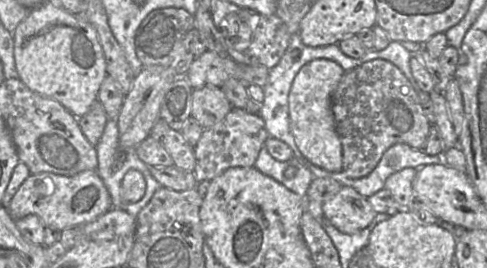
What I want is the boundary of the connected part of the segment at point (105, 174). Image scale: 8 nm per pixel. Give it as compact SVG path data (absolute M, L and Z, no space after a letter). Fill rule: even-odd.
M109 119L99 142L96 145L98 166L97 173L101 177L106 186L110 196L112 207L128 212L130 215L136 217L140 211L148 204L154 193L160 188L158 181L152 176L149 166L146 165L137 155L135 149L128 149L124 153L119 145L119 129L117 119ZM129 170L137 170L141 172L146 181L146 191L144 196L135 203L124 203L122 200L122 180L124 175Z

